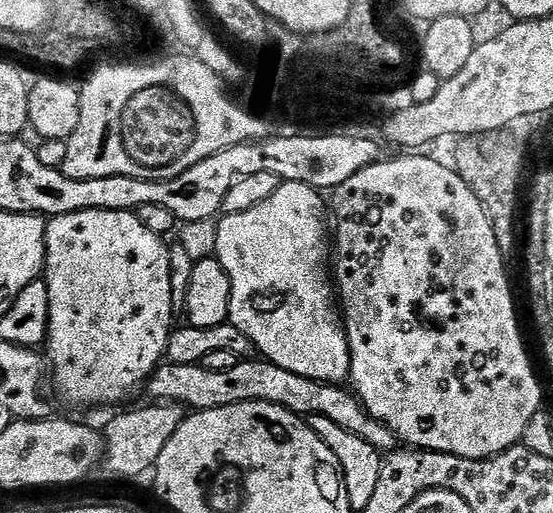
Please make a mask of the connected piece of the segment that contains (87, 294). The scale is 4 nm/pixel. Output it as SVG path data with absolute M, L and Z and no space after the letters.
M81 210L73 214L52 216L47 220L47 266L45 279L49 290L49 330L45 345L45 360L55 371L55 388L71 404L119 404L135 391L142 389L151 379L155 369L164 363L167 340L173 331L171 287L169 286L169 248L147 224L138 220L135 212L117 210Z

